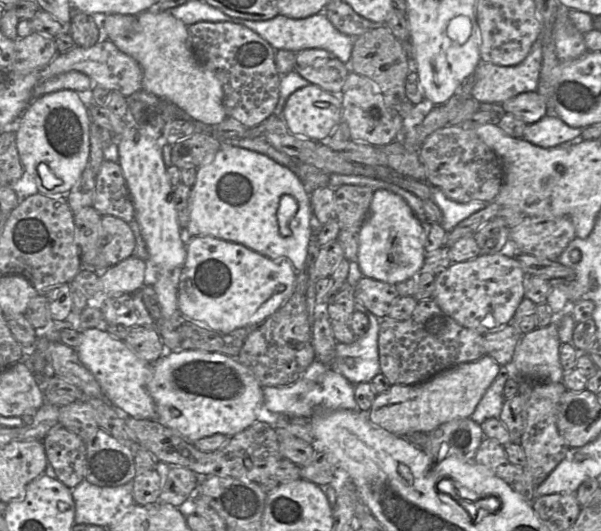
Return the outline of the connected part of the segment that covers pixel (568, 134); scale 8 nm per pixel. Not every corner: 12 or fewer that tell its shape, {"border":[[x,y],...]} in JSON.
{"border":[[556,114],[526,126],[523,139],[542,148],[578,141],[584,128]]}

